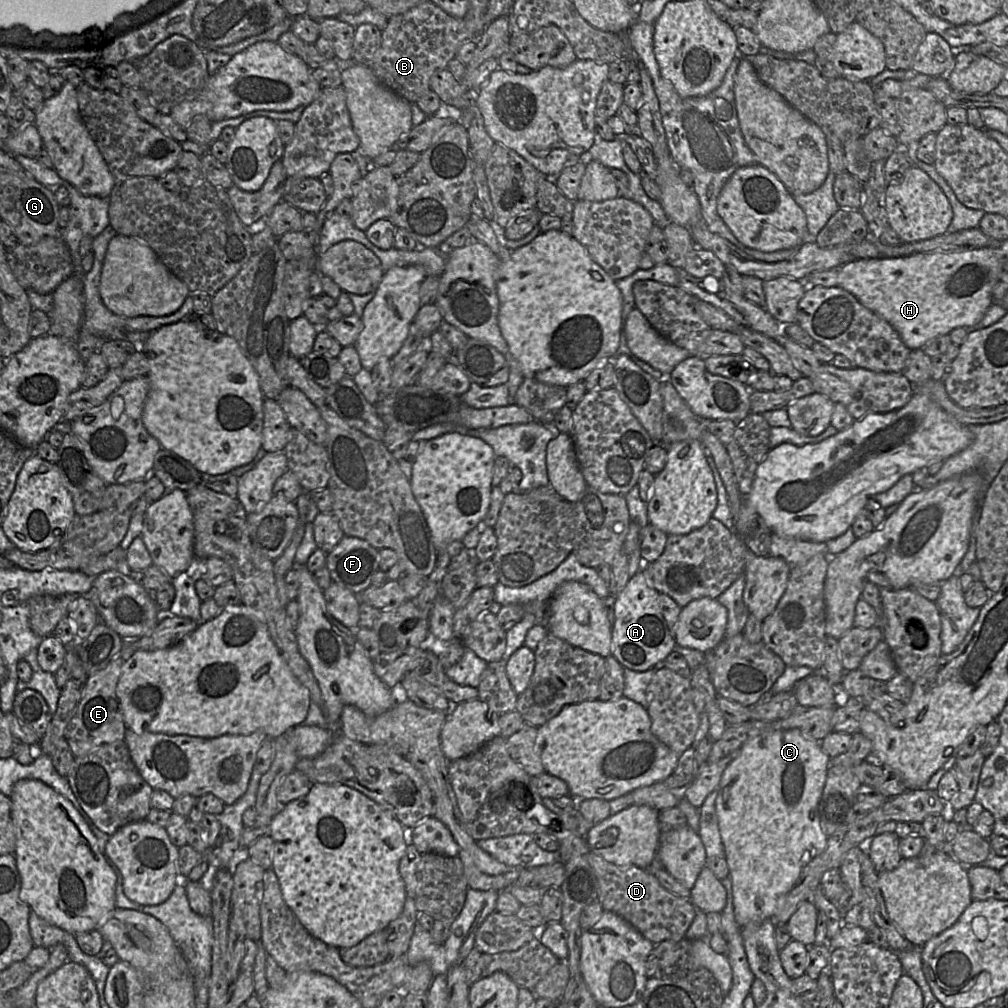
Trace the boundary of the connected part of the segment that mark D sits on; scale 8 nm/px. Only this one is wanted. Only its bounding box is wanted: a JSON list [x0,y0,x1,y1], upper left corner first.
[587,851,696,945]

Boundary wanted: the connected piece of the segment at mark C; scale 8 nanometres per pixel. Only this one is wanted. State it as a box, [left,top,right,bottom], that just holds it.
[716,729,830,928]

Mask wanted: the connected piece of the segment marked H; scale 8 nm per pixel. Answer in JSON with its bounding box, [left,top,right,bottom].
[838,247,1007,351]

